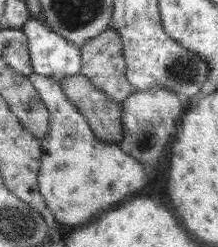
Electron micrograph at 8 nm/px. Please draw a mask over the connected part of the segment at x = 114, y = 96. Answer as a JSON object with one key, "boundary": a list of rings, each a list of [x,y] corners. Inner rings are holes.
{"boundary":[[[107,28],[99,35],[79,46],[81,69],[93,87],[105,92],[111,100],[121,102],[134,89],[125,79],[125,63],[121,39],[113,29]]]}

